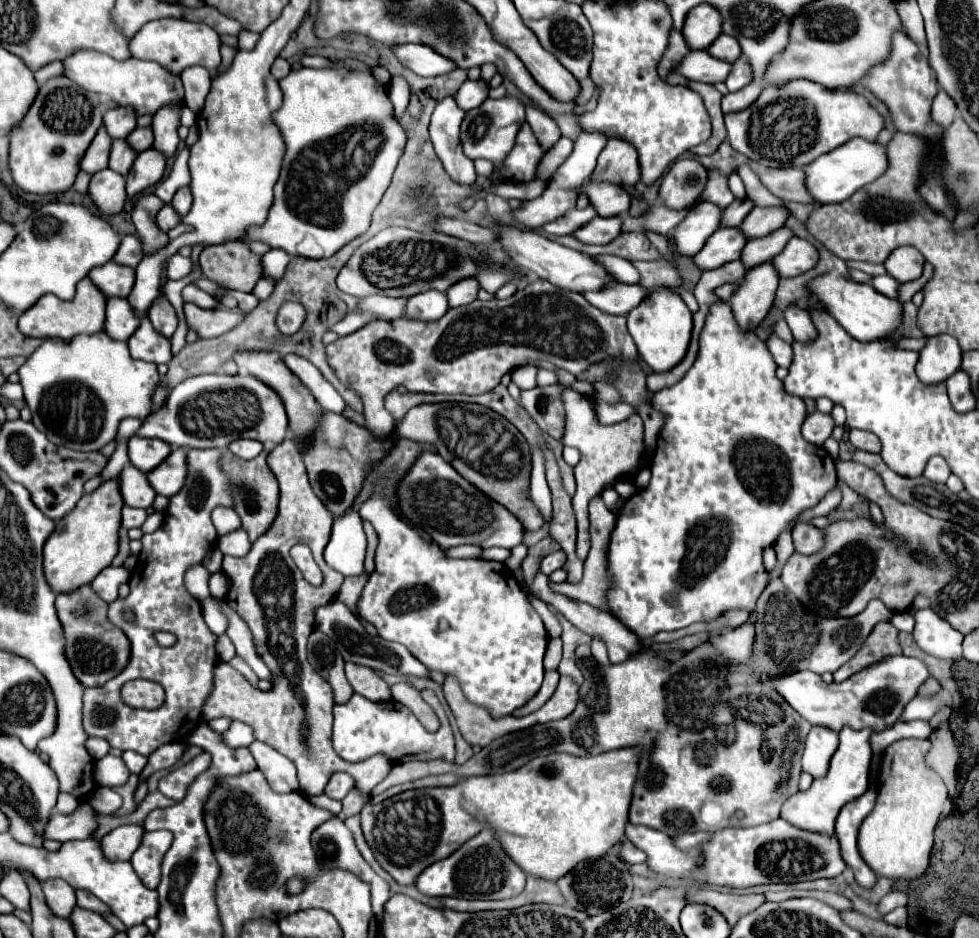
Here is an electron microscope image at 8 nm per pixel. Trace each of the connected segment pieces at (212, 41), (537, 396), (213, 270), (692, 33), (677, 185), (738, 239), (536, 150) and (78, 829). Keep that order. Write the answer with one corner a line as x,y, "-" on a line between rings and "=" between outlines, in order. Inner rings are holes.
157,19
153,23
145,23
143,29
139,29
139,33
131,39
129,49
133,57
155,61
169,73
179,75
185,67
191,65
201,65
211,73
215,73
217,67
221,65
219,45
221,45
219,35
205,23
193,23
185,19
=
577,379
571,385
555,383
549,387
535,387
529,391
521,391
521,405
525,407
525,411
547,435
551,435
557,441
561,441
565,433
565,407
561,393
567,389
579,391
583,395
593,393
593,385
581,379
=
245,241
205,247
199,263
207,279
229,289
253,291
263,277
261,255
253,253
=
699,5
689,11
683,35
691,49
707,49
721,33
721,13
713,5
=
694,157
677,159
667,175
663,175
659,197
667,207
683,209
703,193
707,183
707,169
=
723,227
723,229
717,229
711,235
711,239
707,239
703,251
699,251
695,255
695,263
701,269
721,267
723,263
739,259
745,243
747,243
747,237
743,235
741,227
=
523,123
521,131
517,135
517,143
515,143
511,155
507,157
507,163
501,173
505,179
511,177
511,181
515,181
515,183
529,183
535,179
537,165
543,159
543,155
545,155
545,149
533,135
531,127
527,123
=
81,803
71,815
55,813
45,829
45,839
71,841
71,839
91,839
97,829
97,813
89,803

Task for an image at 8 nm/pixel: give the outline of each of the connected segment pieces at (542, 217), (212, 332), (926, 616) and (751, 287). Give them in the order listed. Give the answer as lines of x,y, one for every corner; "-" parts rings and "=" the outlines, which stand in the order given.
583,131
579,135
579,139
575,141
575,147
573,147
573,153
565,159
565,163
557,169
557,173
551,177
551,187
547,187
547,191
539,197
539,199
533,199
533,201
525,201
523,207
515,209
515,219
519,223
523,223
525,227
531,227
531,229
537,229
541,227
543,223
549,223
551,219
557,219
559,215
565,215
569,209
575,207
575,201
577,201
577,195
575,195
575,187
579,187
579,183
583,183
587,177
591,177
593,169
595,169
595,163
597,163
597,157
599,153
603,151
603,147
607,145
607,137
603,133
587,133
=
185,303
183,309
185,309
185,319
189,329
195,329
199,337
219,337
235,329
245,319
245,313
235,313
225,307
201,309
197,305
=
919,609
915,613
913,637
923,651
929,651
929,655
935,655
939,659
961,657
963,635
933,609
=
771,261
751,267
743,281
737,285
729,303
739,319
741,327
755,329
773,305
775,291
779,285
779,273

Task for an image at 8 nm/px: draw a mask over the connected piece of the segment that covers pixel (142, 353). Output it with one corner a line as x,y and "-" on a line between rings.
149,319
141,321
141,327
127,341
131,357
149,363
169,363
171,361
171,341
163,339
163,335
155,335
151,331

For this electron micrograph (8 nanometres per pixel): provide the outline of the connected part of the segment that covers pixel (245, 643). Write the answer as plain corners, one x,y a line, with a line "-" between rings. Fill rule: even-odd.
221,601
221,609
225,611
225,615
229,617
229,629
227,635
233,641
233,645
237,647
237,655
241,655
251,669
259,675
259,679
267,679
273,683
273,673
267,669
267,665
263,663
263,659
257,655
255,647
253,647
253,639
251,639
251,631
247,631
247,625
243,623
243,619
237,617
237,613
233,609
227,607
225,601

